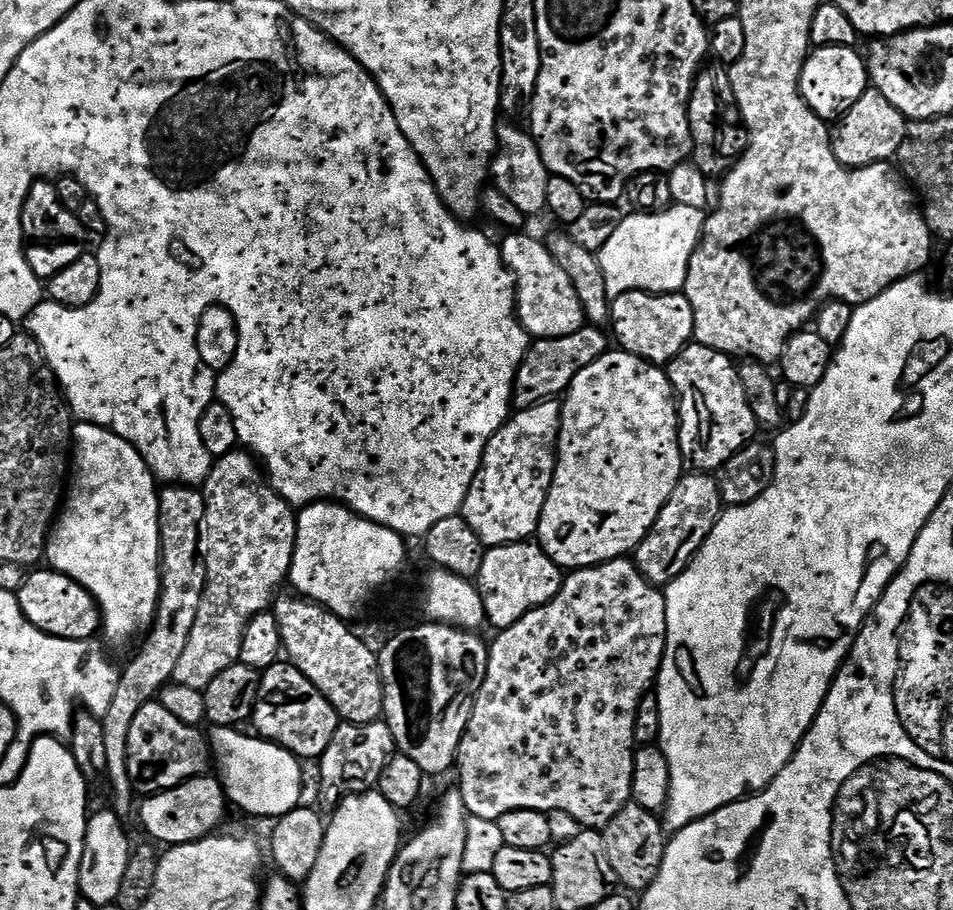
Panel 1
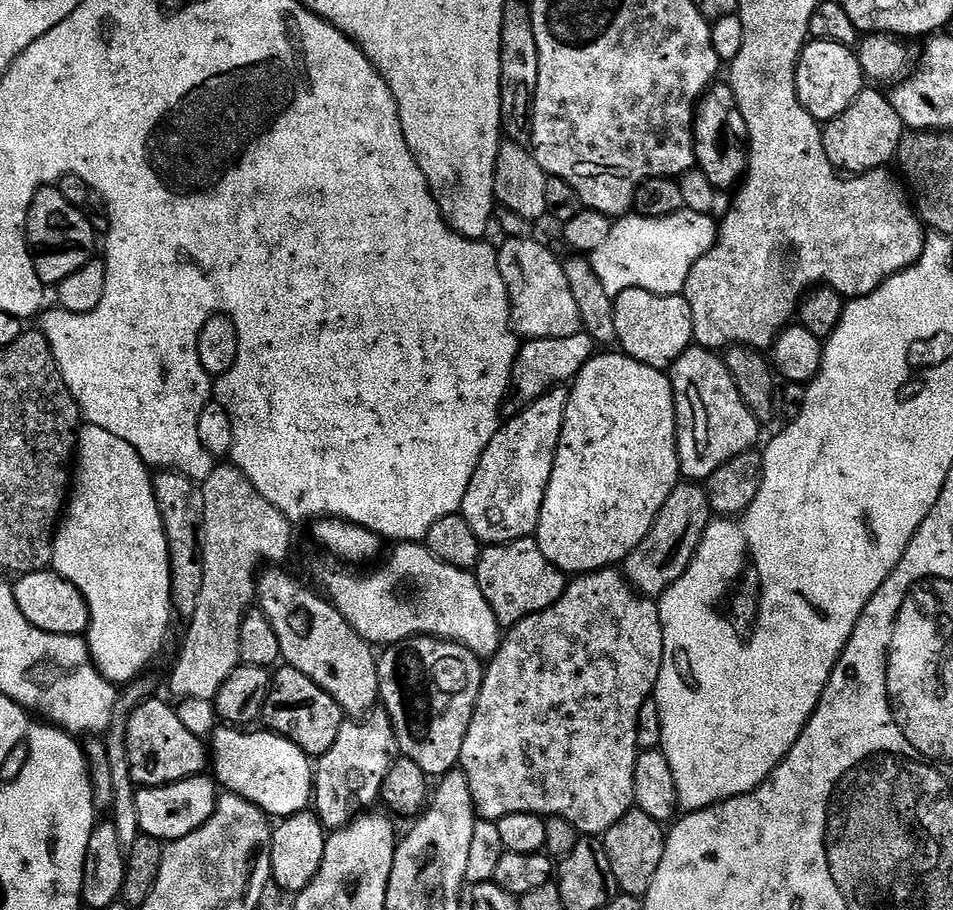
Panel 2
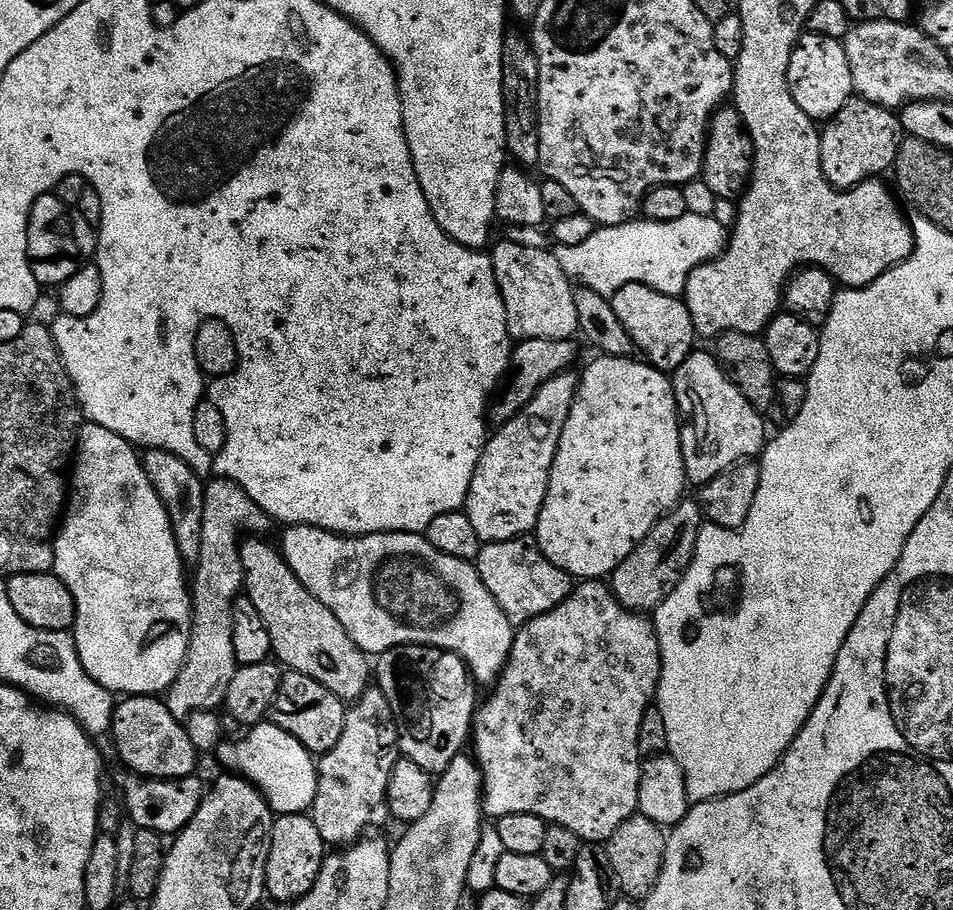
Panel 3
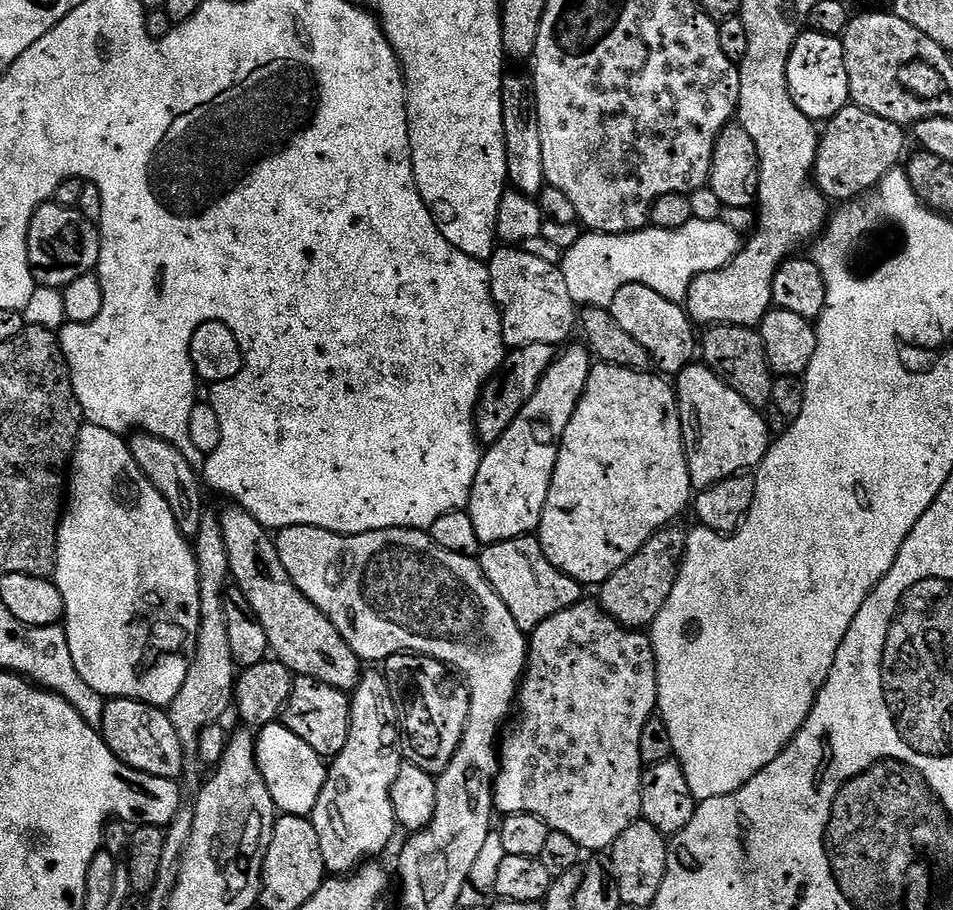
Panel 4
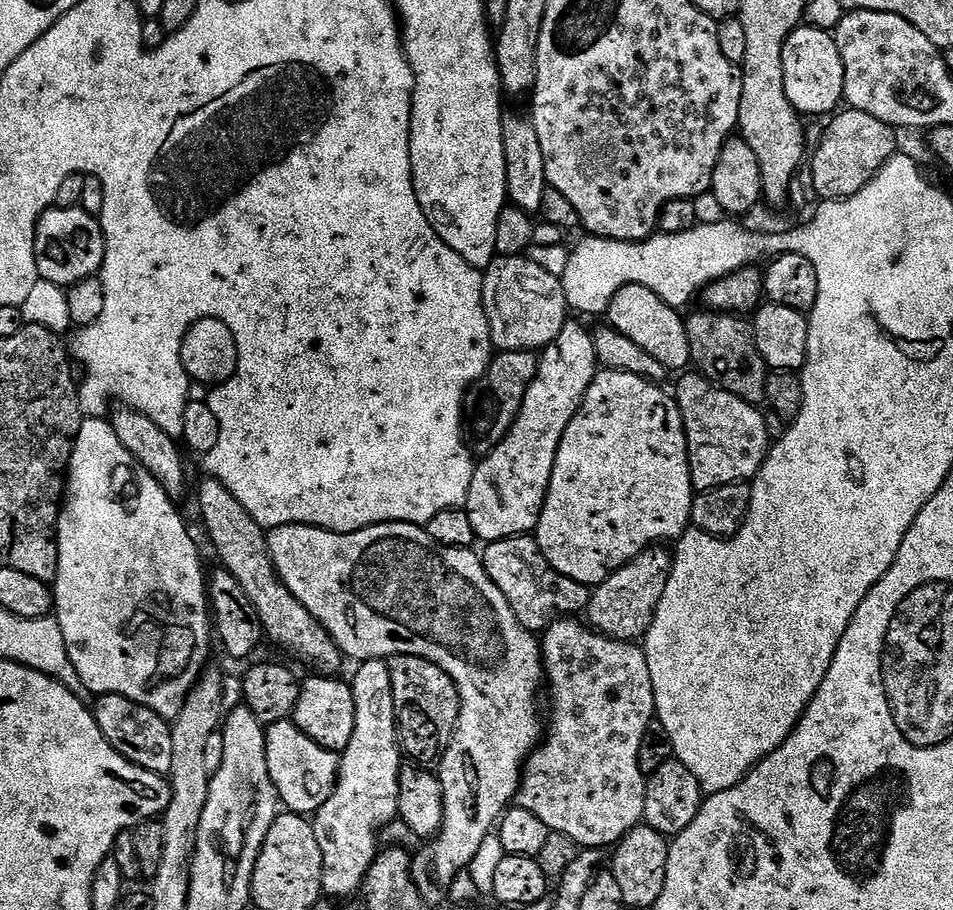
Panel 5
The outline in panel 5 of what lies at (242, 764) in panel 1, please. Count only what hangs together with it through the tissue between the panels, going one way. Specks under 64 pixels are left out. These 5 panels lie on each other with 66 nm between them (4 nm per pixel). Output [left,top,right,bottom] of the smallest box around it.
[267,719,340,814]

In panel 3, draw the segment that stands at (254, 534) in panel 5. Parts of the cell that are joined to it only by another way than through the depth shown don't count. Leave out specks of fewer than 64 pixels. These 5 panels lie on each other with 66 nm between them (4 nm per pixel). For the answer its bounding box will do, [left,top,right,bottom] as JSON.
[240,538,374,702]

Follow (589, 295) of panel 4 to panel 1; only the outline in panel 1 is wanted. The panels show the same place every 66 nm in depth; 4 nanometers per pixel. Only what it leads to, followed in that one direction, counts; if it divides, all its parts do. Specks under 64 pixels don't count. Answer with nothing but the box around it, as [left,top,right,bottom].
[598,204,706,298]

